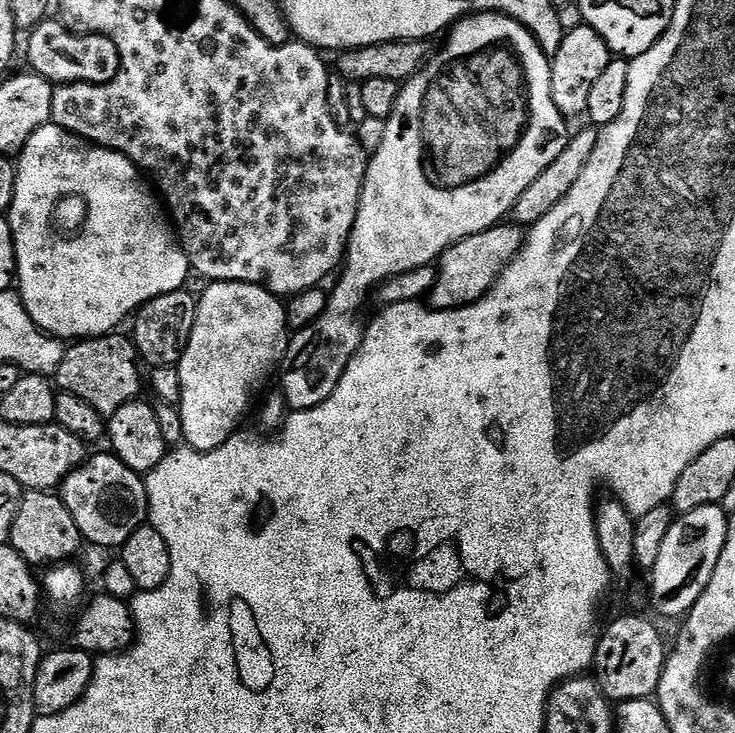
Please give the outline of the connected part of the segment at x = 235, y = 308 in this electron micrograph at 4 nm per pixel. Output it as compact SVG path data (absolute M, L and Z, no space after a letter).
M218 280L207 285L208 289L204 293L199 293L196 305L196 321L194 330L190 334L190 342L182 354L179 362L180 377L182 378L182 402L178 405L180 417L182 418L182 430L184 431L185 445L199 452L209 452L218 446L222 446L231 436L237 435L240 423L244 420L244 415L248 412L248 403L256 396L256 391L268 380L268 375L272 371L277 371L278 365L283 361L290 343L290 329L288 327L288 313L281 297L274 292L268 292L264 288L259 288L257 284L243 284L233 280Z

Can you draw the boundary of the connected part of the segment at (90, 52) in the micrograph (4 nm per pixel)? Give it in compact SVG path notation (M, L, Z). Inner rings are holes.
M45 18L27 33L28 64L33 73L45 76L53 85L109 84L120 73L120 51L108 36L72 31L59 19Z

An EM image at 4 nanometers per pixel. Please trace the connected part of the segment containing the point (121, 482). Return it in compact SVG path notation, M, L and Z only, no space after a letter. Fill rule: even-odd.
M115 454L107 455L89 455L81 468L76 468L71 472L62 485L62 499L66 510L70 510L70 514L74 514L74 522L78 522L78 530L82 530L84 539L89 545L97 544L100 548L119 550L124 547L136 530L149 523L148 485L145 477L139 472L130 470L130 466L126 466L126 462L122 462Z

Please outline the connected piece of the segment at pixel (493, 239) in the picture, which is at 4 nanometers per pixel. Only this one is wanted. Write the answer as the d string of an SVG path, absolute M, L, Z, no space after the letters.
M501 222L449 246L440 255L436 284L426 297L427 307L437 312L449 312L478 302L495 286L508 263L520 253L525 239L525 229L511 222Z

